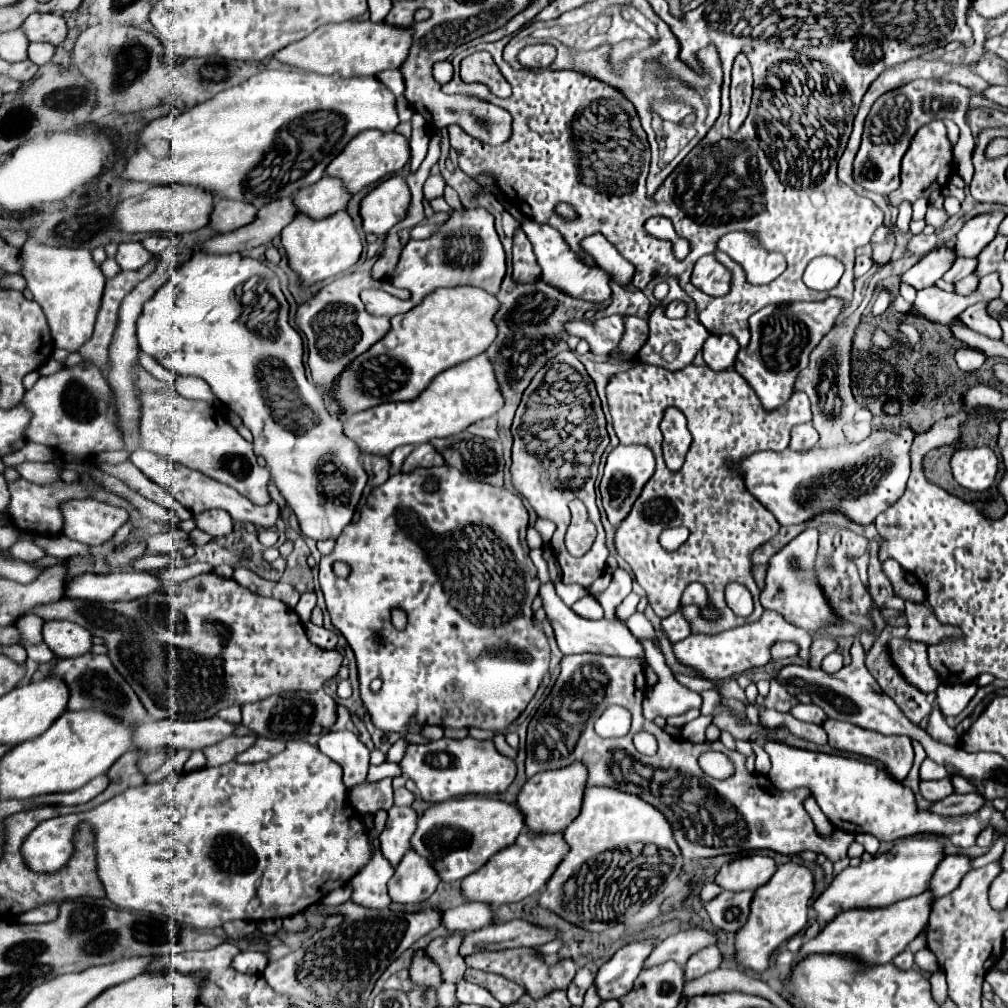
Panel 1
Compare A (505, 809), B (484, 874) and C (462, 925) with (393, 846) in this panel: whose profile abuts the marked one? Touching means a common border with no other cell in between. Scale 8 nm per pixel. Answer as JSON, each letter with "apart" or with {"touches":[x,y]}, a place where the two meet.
{"A":{"touches":[413,833]},"B":"apart","C":"apart"}

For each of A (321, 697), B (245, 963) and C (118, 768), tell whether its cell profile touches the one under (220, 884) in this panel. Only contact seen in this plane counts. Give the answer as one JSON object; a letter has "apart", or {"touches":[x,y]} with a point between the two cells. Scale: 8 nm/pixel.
{"A":{"touches":[296,738]},"B":"apart","C":{"touches":[121,792]}}

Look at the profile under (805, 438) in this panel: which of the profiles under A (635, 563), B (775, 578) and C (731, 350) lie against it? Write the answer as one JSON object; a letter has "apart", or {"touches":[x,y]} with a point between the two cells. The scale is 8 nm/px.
{"A":{"touches":[793,428]},"B":"apart","C":"apart"}

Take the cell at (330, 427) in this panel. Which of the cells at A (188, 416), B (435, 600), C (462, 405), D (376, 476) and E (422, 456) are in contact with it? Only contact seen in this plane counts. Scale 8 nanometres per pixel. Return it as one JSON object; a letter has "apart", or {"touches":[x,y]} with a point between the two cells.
{"A":{"touches":[253,450]},"B":{"touches":[345,526]},"C":{"touches":[350,439]},"D":{"touches":[364,470]},"E":"apart"}

